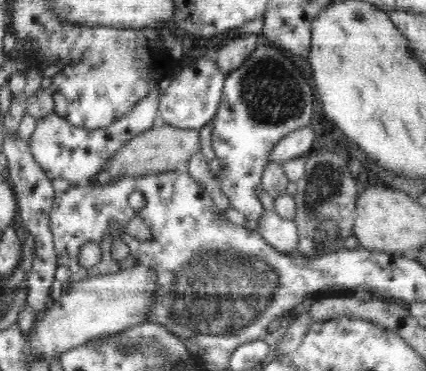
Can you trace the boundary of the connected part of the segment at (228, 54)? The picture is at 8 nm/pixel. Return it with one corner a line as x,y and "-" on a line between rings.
245,34
235,40
224,42
218,52
218,60
216,61
218,67
228,75
238,66
242,66
258,46
256,34

